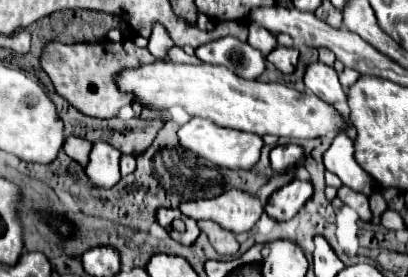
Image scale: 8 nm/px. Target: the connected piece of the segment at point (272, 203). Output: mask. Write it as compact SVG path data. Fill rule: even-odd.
M294 179L288 185L284 185L282 189L278 189L276 193L270 195L270 199L266 201L264 211L278 219L278 221L288 221L292 219L298 209L312 197L312 183L310 181L300 181Z

